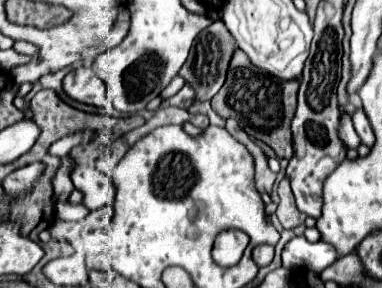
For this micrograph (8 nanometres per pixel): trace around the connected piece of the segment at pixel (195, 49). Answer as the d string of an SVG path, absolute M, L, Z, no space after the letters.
M214 21L212 25L208 25L208 29L200 31L200 37L196 37L196 41L190 49L188 61L182 65L182 69L178 73L180 77L186 79L186 83L190 83L194 87L198 101L212 99L214 93L224 85L228 61L230 61L234 49L236 49L236 41L232 39L232 35L228 33L228 29L222 21Z

